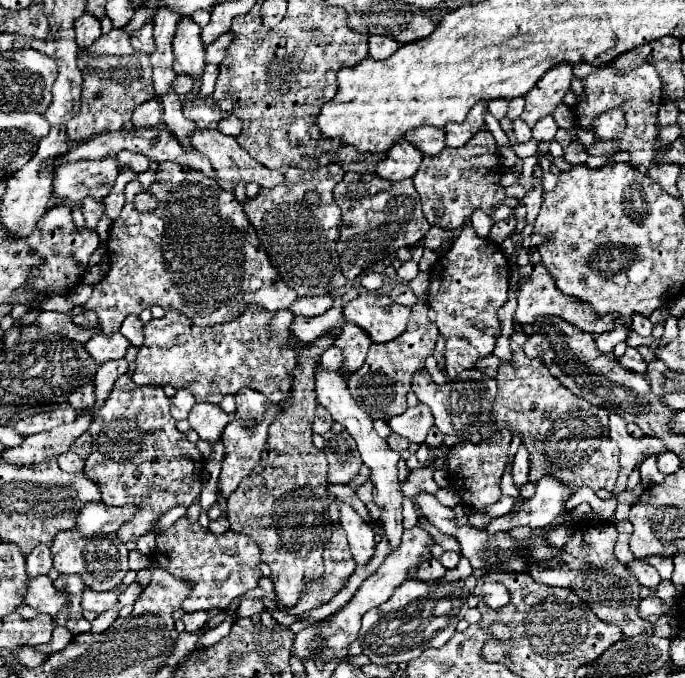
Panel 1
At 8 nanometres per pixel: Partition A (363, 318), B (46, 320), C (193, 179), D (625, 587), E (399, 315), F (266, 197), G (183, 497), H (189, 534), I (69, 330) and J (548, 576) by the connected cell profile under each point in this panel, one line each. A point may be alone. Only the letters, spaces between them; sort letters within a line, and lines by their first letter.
A E
B I
C
D J
F
G
H

